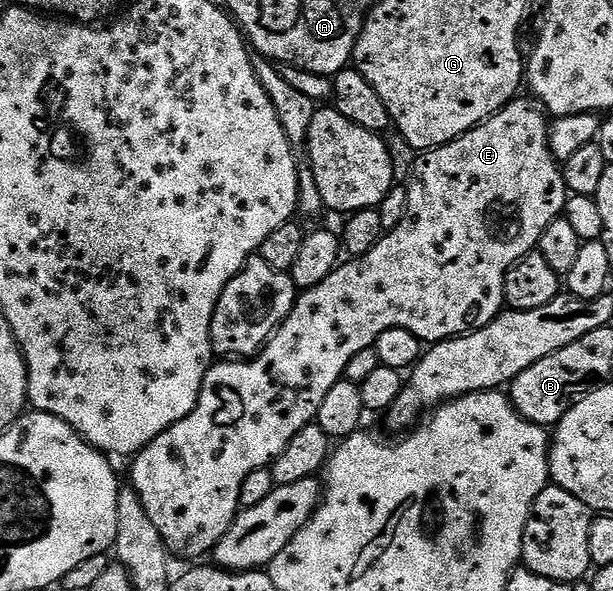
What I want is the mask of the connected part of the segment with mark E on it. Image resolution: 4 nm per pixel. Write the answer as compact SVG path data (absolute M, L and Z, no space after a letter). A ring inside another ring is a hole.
M517 97L512 102L506 104L501 111L491 115L486 121L482 121L474 129L470 129L462 137L458 137L454 141L450 141L446 145L436 147L432 151L423 152L417 158L416 165L412 170L411 180L407 184L408 189L408 208L406 209L406 217L402 217L402 221L392 231L387 232L378 241L378 245L374 245L374 249L370 249L370 253L353 258L351 261L341 262L340 266L336 268L334 273L330 273L330 277L326 277L326 281L322 281L317 287L309 287L301 290L296 296L296 303L292 307L292 312L286 317L284 324L275 331L274 334L265 343L264 348L261 349L260 354L255 357L240 357L235 361L216 361L209 367L206 377L202 381L202 389L198 393L198 405L194 405L194 409L186 417L182 417L182 421L178 421L170 429L166 429L166 433L162 433L158 437L154 437L154 441L150 441L150 445L143 447L139 455L131 460L132 463L132 479L130 479L130 486L138 493L138 497L142 501L142 505L146 505L146 513L150 513L150 521L154 521L154 526L158 529L158 533L162 533L162 541L168 547L169 552L173 556L176 555L180 559L196 559L192 561L200 561L200 559L207 556L216 546L218 541L232 528L232 523L235 521L238 512L241 510L240 494L242 493L242 481L246 481L246 477L250 477L250 473L254 473L254 469L262 469L268 467L273 459L278 457L278 453L282 453L282 449L286 449L286 445L290 445L290 440L294 437L294 433L298 433L298 429L302 429L307 423L315 420L318 409L322 405L322 400L326 398L326 393L330 393L330 389L334 389L334 385L344 378L344 370L346 365L350 365L350 357L354 357L354 353L362 353L362 349L367 347L375 347L377 337L386 329L410 329L410 333L414 333L414 337L418 337L425 344L431 345L440 343L443 339L455 339L458 335L468 335L471 331L482 329L486 325L490 325L490 321L494 321L497 315L501 314L502 308L505 306L504 301L504 278L511 267L515 265L522 257L526 257L526 253L537 250L542 233L546 233L546 225L550 225L550 221L561 218L564 214L564 206L569 197L569 189L564 180L564 172L561 164L557 163L555 157L550 153L550 145L548 144L548 124L549 120L546 118L545 112L531 98L523 99Z

